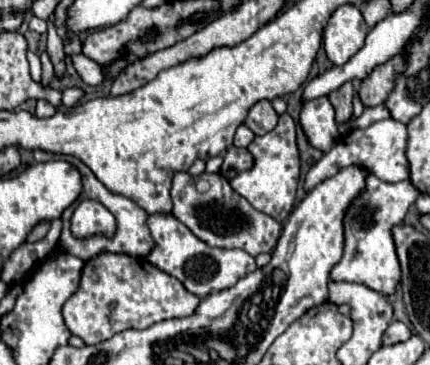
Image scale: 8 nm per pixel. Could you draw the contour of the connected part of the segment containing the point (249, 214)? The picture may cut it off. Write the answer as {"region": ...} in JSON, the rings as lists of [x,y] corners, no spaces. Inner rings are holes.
{"region":[[[177,172],[173,178],[171,188],[173,198],[173,216],[181,220],[199,240],[203,240],[209,246],[215,248],[239,248],[245,250],[251,256],[257,256],[261,252],[269,252],[279,238],[281,224],[275,222],[271,216],[265,216],[263,212],[257,212],[243,196],[233,192],[229,182],[221,174],[207,174],[193,178],[187,172]],[[197,180],[207,180],[209,190],[197,192]]]}

